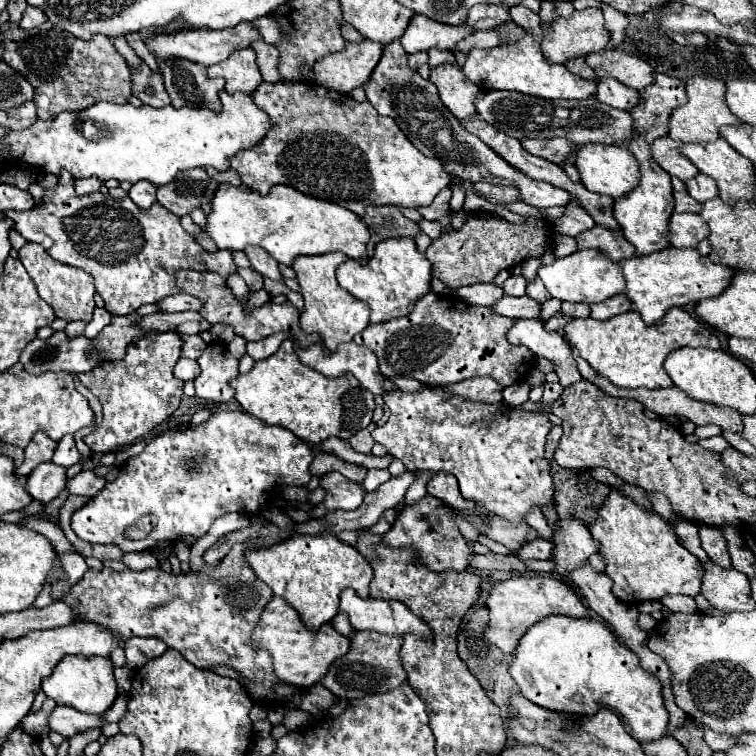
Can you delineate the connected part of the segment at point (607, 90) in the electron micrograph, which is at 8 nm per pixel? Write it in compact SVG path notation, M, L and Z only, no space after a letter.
M604 77L604 79L598 79L596 99L610 105L610 107L630 111L638 103L640 93L636 89L630 89L630 87L622 85L622 83L618 83L612 77Z

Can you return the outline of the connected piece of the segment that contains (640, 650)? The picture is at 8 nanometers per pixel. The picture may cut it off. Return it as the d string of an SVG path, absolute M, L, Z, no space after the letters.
M586 561L586 567L578 567L578 571L570 571L570 575L566 575L582 593L584 593L584 597L586 597L586 601L588 601L588 605L590 605L590 609L594 609L614 631L616 631L616 635L626 643L626 647L630 647L638 657L640 657L640 665L646 669L646 671L650 671L652 675L656 675L662 683L668 683L670 681L670 669L668 669L668 665L666 665L666 661L660 657L660 655L656 655L656 653L652 653L650 649L648 649L648 633L646 631L642 631L640 627L638 627L638 609L636 607L628 607L628 605L624 605L622 601L618 601L614 595L612 595L612 579L608 577L608 575L604 575L604 573L596 573L592 567L590 567L590 563Z

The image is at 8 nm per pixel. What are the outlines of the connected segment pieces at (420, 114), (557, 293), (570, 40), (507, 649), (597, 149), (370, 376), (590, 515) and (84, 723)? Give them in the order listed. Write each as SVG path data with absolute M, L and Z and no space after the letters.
M394 39L394 43L384 45L380 63L376 65L376 69L370 75L370 79L366 81L366 85L362 85L362 87L366 91L368 101L374 105L374 109L384 117L392 117L398 123L398 127L402 129L402 133L406 133L406 137L414 143L414 147L418 147L424 155L444 161L444 165L446 165L448 173L452 173L452 177L458 177L458 179L470 181L470 183L486 181L486 183L504 185L504 187L514 185L522 193L522 201L526 201L528 205L534 205L538 209L568 205L568 201L570 201L568 191L558 189L550 183L542 183L542 181L534 181L534 179L526 177L524 173L520 173L518 169L508 165L500 155L496 155L486 143L482 143L478 137L470 135L458 123L458 119L454 119L454 115L444 107L444 103L438 97L438 89L430 81L422 79L414 69L408 67L406 53L402 51L400 39Z
M582 249L568 257L560 257L550 265L542 265L538 269L538 275L544 281L550 295L560 301L600 303L606 301L608 297L624 293L626 289L626 281L622 277L622 269L618 267L618 263L610 261L608 255L602 255L602 251L590 251L590 249Z
M588 7L584 11L574 11L570 19L556 19L550 29L544 29L542 51L550 63L566 63L574 57L586 57L588 53L602 51L610 41L610 31L604 27L604 17L598 7Z
M542 575L542 577L512 577L508 581L498 583L488 601L486 601L490 623L486 627L484 637L502 649L504 653L514 653L518 647L518 641L524 637L524 633L538 621L550 615L566 615L566 617L588 617L588 609L582 605L576 591L566 585L564 581Z
M588 143L578 151L576 167L578 167L582 183L588 191L608 195L612 199L620 199L626 193L630 193L630 189L634 189L640 179L640 165L638 165L636 157L632 155L632 151L628 151L624 145Z
M354 341L350 343L342 343L342 347L338 347L334 353L324 355L320 345L314 345L310 349L300 349L298 343L296 345L296 353L300 357L300 361L316 371L320 371L326 377L340 377L346 371L354 373L354 377L374 395L384 395L382 383L384 377L378 369L378 361L374 351L370 351L368 347L362 347Z
M554 425L554 427L550 429L548 441L546 441L546 459L548 459L550 465L552 465L550 473L552 473L554 487L556 487L556 489L554 489L554 503L556 503L556 509L558 509L558 517L564 519L564 517L574 515L574 517L582 519L586 525L590 525L590 523L596 519L596 513L598 513L600 505L602 505L604 499L606 499L606 493L610 491L610 485L596 481L596 479L590 475L588 469L586 469L586 471L570 471L570 469L558 467L558 463L554 461L554 451L556 451L556 447L558 447L560 437L562 437L562 427Z
M66 705L56 707L48 717L50 733L52 731L60 733L66 739L80 731L86 731L92 727L102 727L102 725L104 725L104 719L100 715L86 715L86 713L74 711L72 707L66 707Z

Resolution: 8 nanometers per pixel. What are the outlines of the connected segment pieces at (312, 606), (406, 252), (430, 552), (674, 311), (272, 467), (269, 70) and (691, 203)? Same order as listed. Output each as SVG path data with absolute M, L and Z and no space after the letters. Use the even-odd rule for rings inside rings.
M320 533L316 537L292 535L270 549L246 551L246 559L256 575L272 587L274 595L286 599L300 613L310 631L318 631L324 623L332 621L338 613L338 595L342 589L350 587L366 599L372 581L370 563L352 545L340 541L332 533Z
M386 239L376 245L374 257L368 265L352 265L352 259L344 261L336 275L340 287L344 287L352 297L370 307L370 323L384 323L396 317L404 317L412 311L414 303L430 291L430 261L418 253L414 239Z
M424 495L418 503L404 507L402 513L396 517L392 529L384 535L384 541L390 547L408 545L414 547L420 553L420 559L426 567L432 571L466 571L470 567L470 555L476 555L472 549L472 543L464 539L464 535L458 529L456 513L452 513L450 507L442 505L440 499L432 495Z
M672 307L664 319L654 325L646 325L636 311L610 317L606 321L572 319L566 327L566 339L576 345L580 357L584 357L598 375L608 377L616 387L648 387L660 389L670 387L670 377L662 363L678 347L710 347L718 349L720 341L716 335L700 321L692 319L684 309Z
M220 411L220 413L216 413L216 415L212 415L206 423L202 423L200 427L186 427L186 429L180 429L180 431L166 431L166 433L162 433L162 435L158 435L140 455L136 455L136 457L130 457L122 467L122 471L120 471L120 475L118 475L118 479L116 481L112 481L112 483L106 483L106 487L96 495L96 497L92 497L84 507L80 507L78 511L74 511L74 515L72 515L72 531L82 539L82 541L88 541L88 543L102 543L102 545L106 545L106 543L112 543L112 545L116 545L116 547L120 547L124 553L128 553L128 551L146 551L146 549L150 549L152 545L156 545L158 541L178 541L180 537L184 537L184 535L194 535L194 537L204 537L206 533L208 533L208 527L212 525L212 521L214 519L218 519L218 517L222 517L224 513L230 513L230 511L236 511L236 513L244 513L244 511L248 511L248 515L256 515L258 511L260 511L260 507L262 505L268 505L268 497L270 497L270 493L272 493L272 489L276 489L276 487L282 487L282 485L306 485L308 481L310 481L310 463L312 463L312 459L314 459L314 451L304 443L304 441L300 441L294 433L290 433L290 431L286 431L286 429L282 429L282 427L270 427L270 425L266 425L266 423L262 423L260 419L254 419L254 415L248 415L248 413L244 413L244 411ZM146 513L152 513L152 515L156 515L158 517L158 525L154 527L154 531L146 537L146 539L140 539L140 541L128 541L128 539L124 539L124 529L128 527L128 525L132 525L134 521L138 521L142 515L146 515Z
M256 41L252 49L258 55L258 67L262 73L262 79L268 83L278 83L282 77L278 75L278 49L274 45L268 45L266 41Z
M672 177L672 195L676 199L676 207L674 211L682 213L682 211L688 211L688 213L700 213L702 211L702 203L698 203L696 199L692 199L686 191L686 185L678 179L678 177Z

